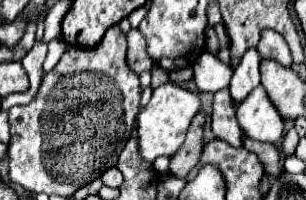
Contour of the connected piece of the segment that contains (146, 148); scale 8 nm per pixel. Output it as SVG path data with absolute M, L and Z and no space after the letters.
M172 81L160 85L154 89L152 99L146 107L140 109L138 115L138 149L144 161L154 161L160 155L174 155L180 145L186 139L186 131L194 119L194 115L200 111L200 95L192 93Z

